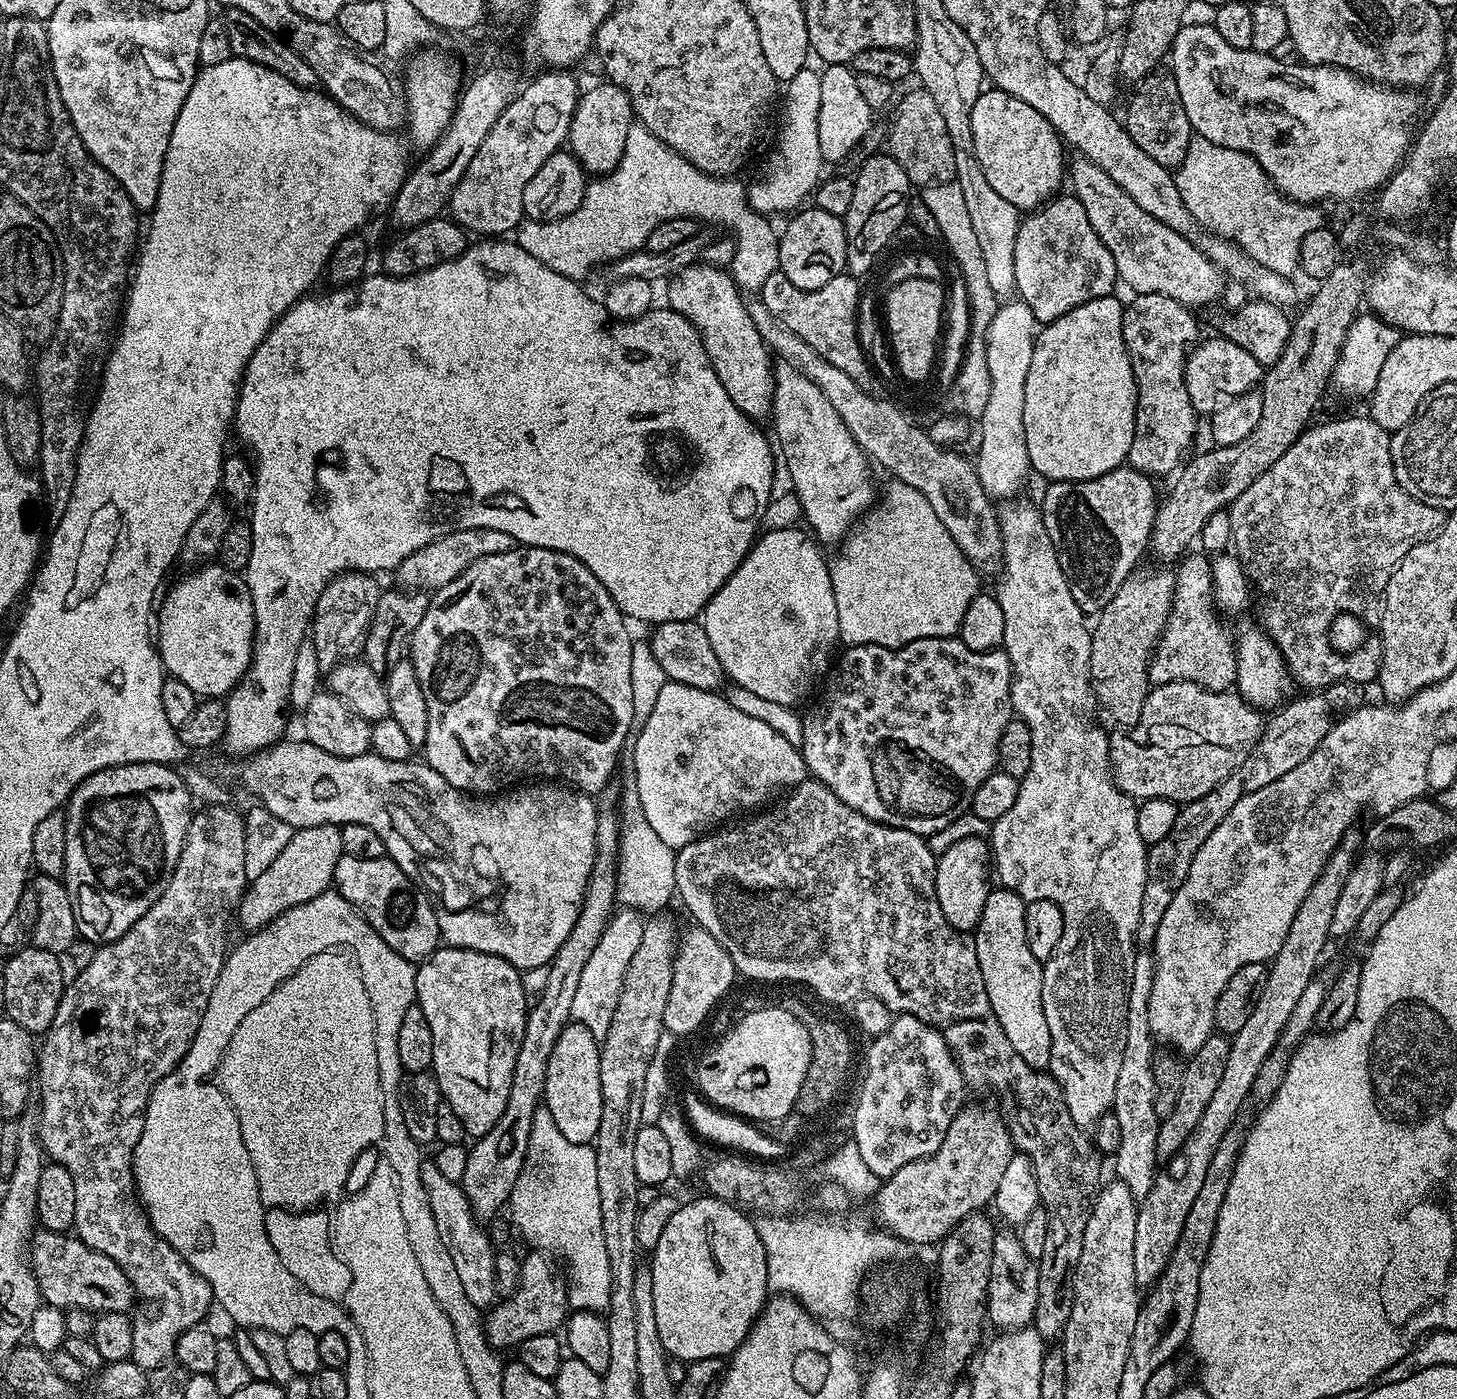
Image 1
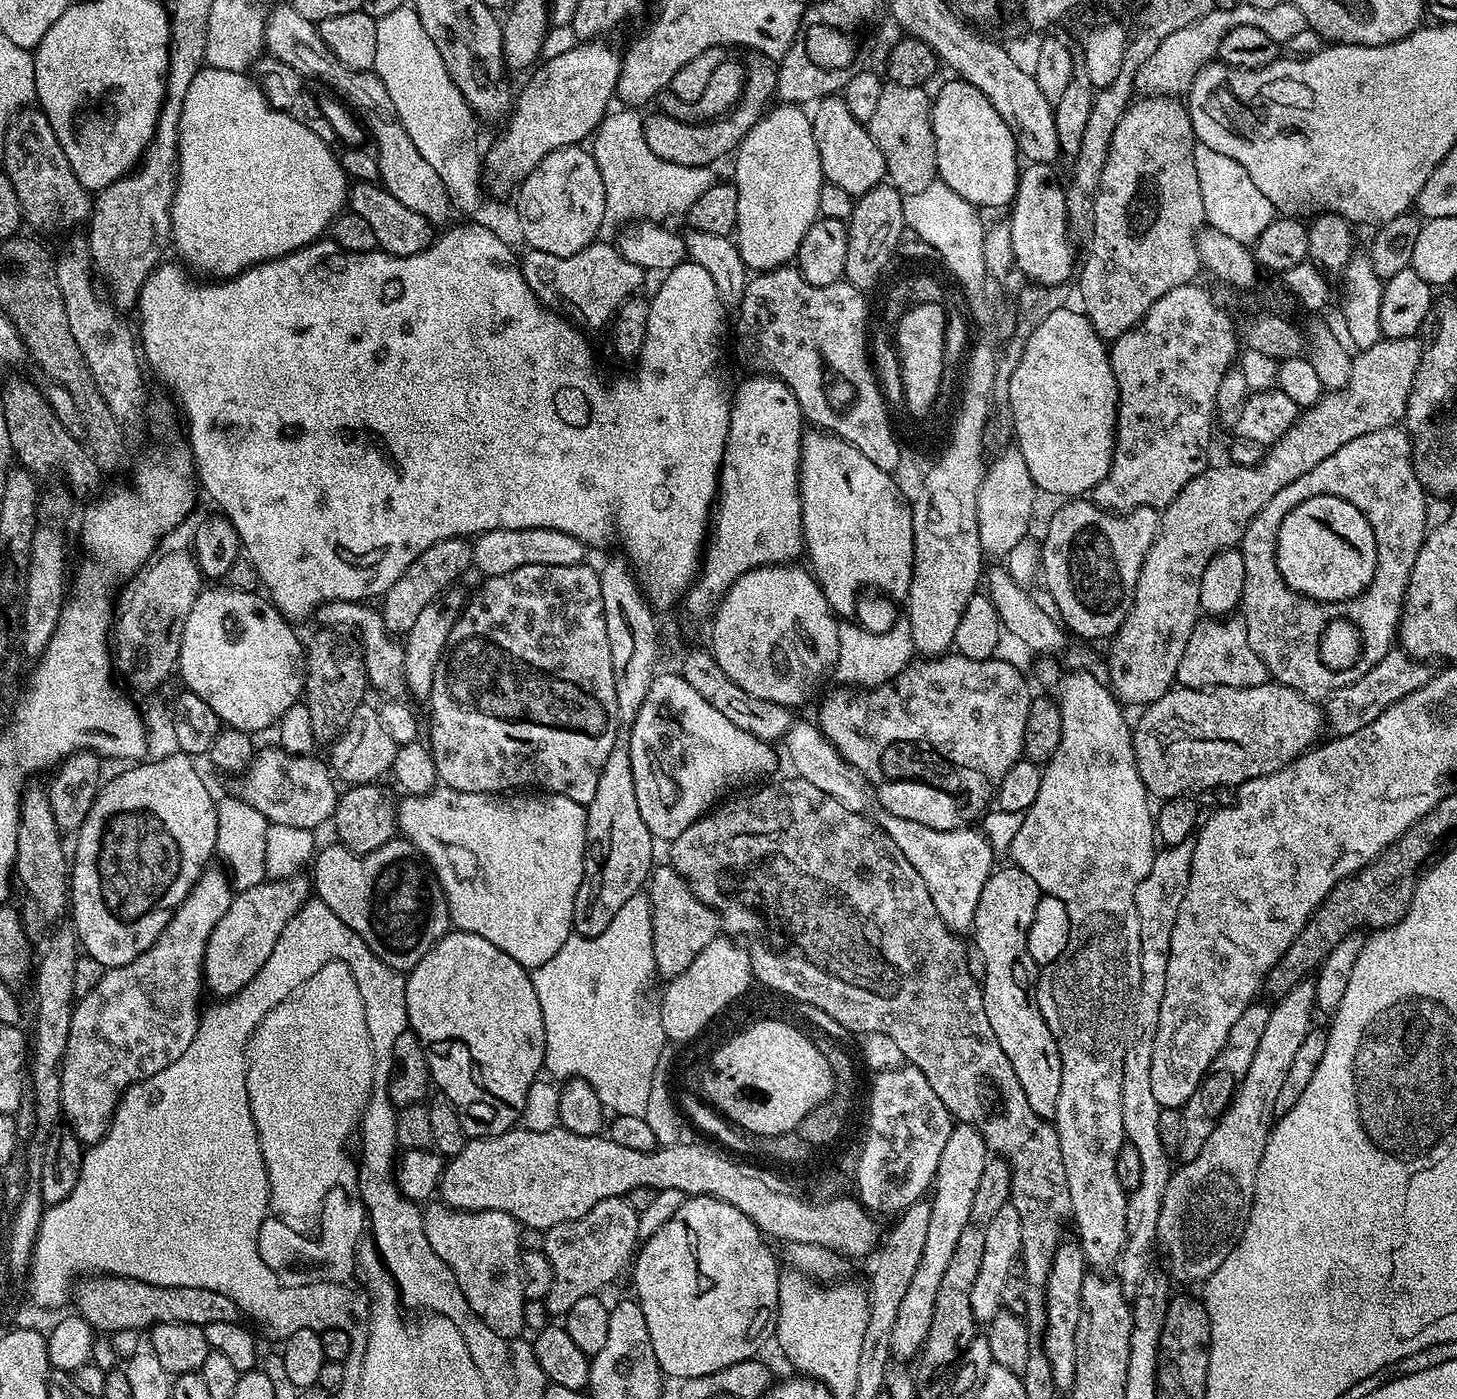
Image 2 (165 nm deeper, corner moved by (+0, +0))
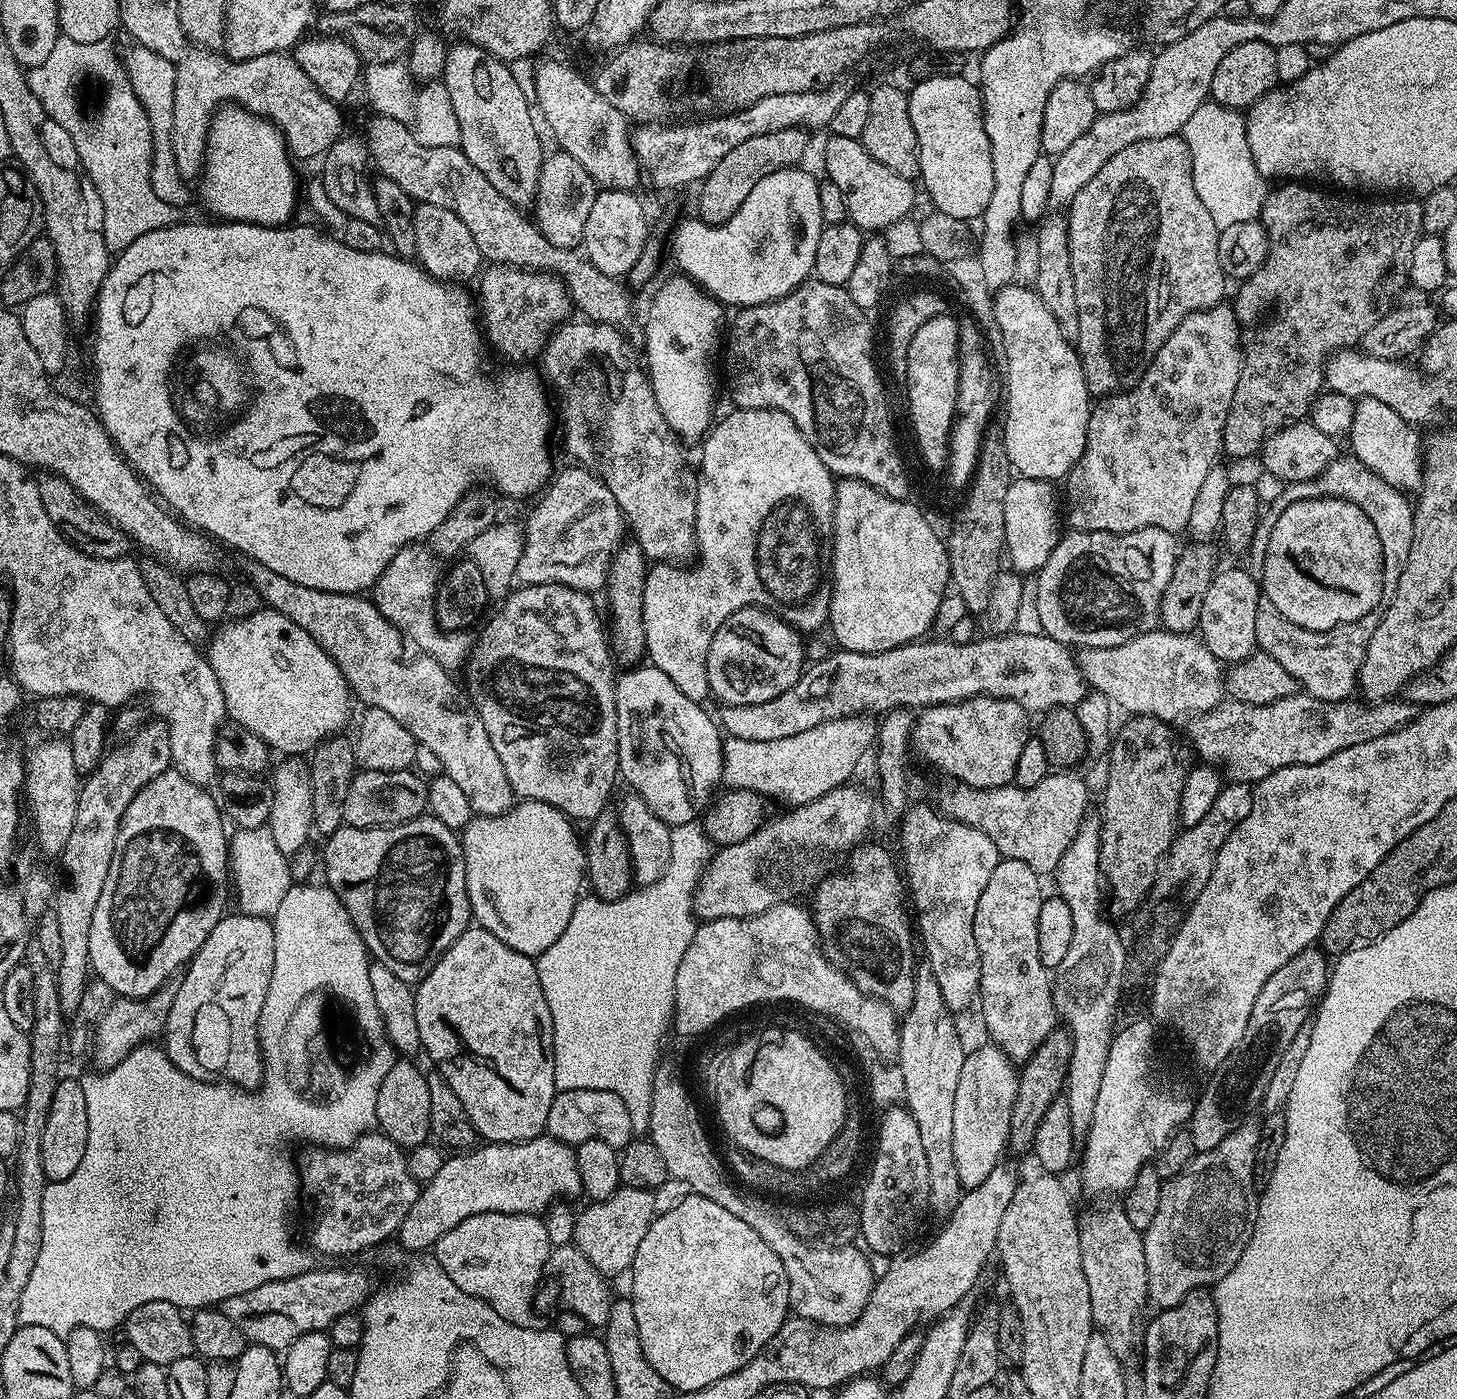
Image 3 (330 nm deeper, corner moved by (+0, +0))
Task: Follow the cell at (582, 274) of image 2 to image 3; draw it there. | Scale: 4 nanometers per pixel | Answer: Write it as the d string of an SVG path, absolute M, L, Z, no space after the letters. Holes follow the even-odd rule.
M489 263L479 280L478 312L482 317L483 335L491 347L493 344L512 362L527 361L524 359L531 354L532 347L535 344L543 345L550 333L565 323L571 317L568 315L574 312L572 295L563 280L553 272Z

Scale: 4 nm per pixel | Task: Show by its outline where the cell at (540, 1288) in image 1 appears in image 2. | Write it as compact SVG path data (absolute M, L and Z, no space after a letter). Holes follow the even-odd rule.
M615 1196L598 1202L590 1214L574 1222L562 1222L543 1233L542 1251L552 1267L552 1289L546 1297L552 1318L564 1318L576 1302L597 1295L599 1288L618 1279L620 1271L629 1267L640 1240L639 1217L640 1213L631 1208L628 1199Z

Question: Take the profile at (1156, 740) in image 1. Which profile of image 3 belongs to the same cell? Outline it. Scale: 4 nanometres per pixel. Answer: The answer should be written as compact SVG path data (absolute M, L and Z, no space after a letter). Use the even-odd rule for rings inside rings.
M1307 694L1269 704L1247 704L1228 698L1209 712L1189 719L1188 736L1205 765L1222 770L1229 781L1255 786L1286 766L1322 762L1338 754L1338 750L1370 742L1370 738L1382 738L1382 734L1406 726L1418 715L1417 705L1403 698L1360 704L1354 701L1319 700Z

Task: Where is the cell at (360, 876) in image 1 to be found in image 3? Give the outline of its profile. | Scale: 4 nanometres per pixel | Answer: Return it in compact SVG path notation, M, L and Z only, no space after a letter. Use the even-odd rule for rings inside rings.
M425 814L389 828L355 828L344 824L323 843L327 887L344 904L371 959L394 970L407 984L419 984L444 951L473 923L461 837L438 822L436 816Z

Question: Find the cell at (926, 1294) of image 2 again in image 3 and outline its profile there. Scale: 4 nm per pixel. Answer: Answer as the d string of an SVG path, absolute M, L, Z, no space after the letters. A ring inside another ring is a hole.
M985 1043L985 1048L971 1049L967 1053L959 1075L958 1090L954 1099L954 1161L958 1178L965 1189L982 1186L986 1182L990 1170L994 1170L1001 1163L1003 1152L1008 1148L1010 1134L1010 1112L1014 1110L1014 1098L1018 1090L1017 1065L995 1044Z

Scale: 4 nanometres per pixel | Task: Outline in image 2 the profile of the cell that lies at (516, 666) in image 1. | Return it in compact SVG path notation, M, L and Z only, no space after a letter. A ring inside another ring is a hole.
M585 562L585 563L583 563L583 564L575 564L575 565L574 565L574 566L518 566L518 570L510 570L510 574L498 574L498 575L497 575L497 576L489 576L489 577L487 577L487 579L485 579L485 580L484 580L484 581L483 581L483 582L484 582L484 583L485 583L485 584L484 584L484 585L482 585L482 586L481 586L481 588L480 588L480 589L478 589L478 590L477 590L477 592L476 592L476 597L474 597L474 598L473 598L473 600L472 600L472 597L471 597L471 599L469 599L469 600L468 600L468 601L467 601L467 603L465 603L465 606L464 606L464 610L463 610L463 612L461 612L461 613L460 613L460 617L458 617L458 618L457 618L457 619L456 619L456 625L455 625L455 626L454 626L454 630L450 630L450 638L449 638L449 639L448 639L448 641L447 641L447 642L446 642L446 646L445 646L445 647L444 647L444 653L443 653L443 654L442 654L442 658L441 658L441 659L440 659L440 661L439 661L439 662L438 662L438 666L437 666L437 667L436 667L436 669L435 669L435 670L434 670L434 686L433 686L433 687L432 687L432 695L431 695L431 697L430 697L430 705L431 705L431 704L432 704L432 740L431 740L431 739L430 739L430 747L431 747L431 749L432 749L432 757L433 757L433 758L434 758L434 766L435 766L435 767L436 767L436 774L437 774L437 777L438 777L438 780L439 780L439 783L440 783L440 784L441 784L441 785L444 785L444 786L447 786L447 787L449 787L449 788L453 788L453 789L454 789L454 790L458 790L458 791L459 791L459 792L491 792L491 793L493 793L493 794L504 794L504 793L507 793L507 792L508 792L508 791L509 791L509 790L543 790L543 791L546 791L546 792L557 792L557 793L558 793L558 794L562 794L562 795L563 795L563 796L565 796L565 797L566 797L566 798L574 798L574 802L578 802L578 803L579 803L579 804L582 804L582 805L585 805L585 806L586 806L586 805L587 805L587 804L588 804L588 803L590 803L590 802L591 802L591 801L592 801L592 799L593 799L593 798L594 798L594 790L598 790L598 774L602 774L602 766L606 766L606 758L607 758L607 757L608 757L608 755L609 755L609 754L610 754L610 750L611 750L611 749L612 749L612 747L613 747L613 746L614 746L614 742L615 742L615 741L616 741L616 725L617 725L617 724L618 724L618 697L617 697L617 696L615 696L615 695L614 695L614 666L613 666L613 664L612 664L612 663L610 663L610 646L609 646L609 645L608 645L608 639L607 639L607 638L606 638L606 618L605 618L605 617L604 617L604 611L603 611L603 610L602 610L602 586L601 586L601 585L600 585L600 573L599 573L599 571L597 571L597 569L596 569L596 568L595 568L595 567L593 567L593 568L591 568L591 566L590 566L590 564L591 564L591 563L588 563L588 562Z

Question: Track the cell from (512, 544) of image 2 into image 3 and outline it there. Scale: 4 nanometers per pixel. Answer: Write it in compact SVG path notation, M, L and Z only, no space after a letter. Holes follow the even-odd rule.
M572 467L576 468L566 469L560 477L557 475L547 485L543 495L535 501L537 504L528 516L528 524L523 525L524 545L521 557L518 558L515 579L521 585L565 584L577 588L579 592L592 594L595 593L595 588L603 589L608 583L608 568L615 551L623 545L626 538L626 521L617 500L603 480L587 467Z

